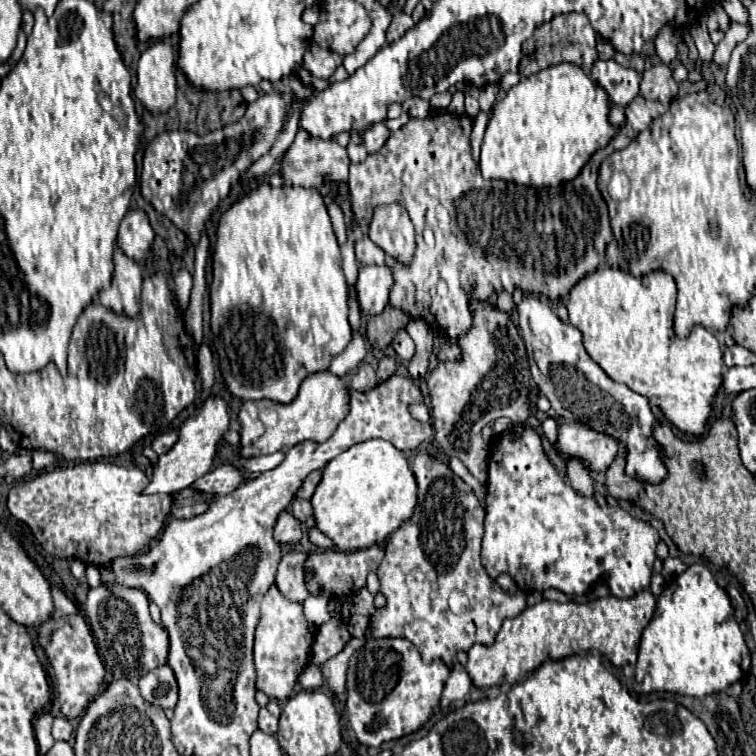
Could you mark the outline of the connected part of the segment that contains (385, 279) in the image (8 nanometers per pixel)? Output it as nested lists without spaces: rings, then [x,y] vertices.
[[[369,265],[359,269],[359,277],[355,281],[355,299],[363,315],[377,315],[389,301],[393,279],[389,267]]]

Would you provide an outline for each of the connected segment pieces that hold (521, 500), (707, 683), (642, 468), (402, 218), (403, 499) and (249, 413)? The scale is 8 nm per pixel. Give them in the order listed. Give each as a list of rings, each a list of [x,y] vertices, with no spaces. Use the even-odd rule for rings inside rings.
[[[517,427],[513,433],[501,435],[495,439],[493,447],[491,447],[491,459],[489,459],[489,479],[487,479],[487,499],[485,499],[485,537],[483,537],[483,547],[481,547],[481,563],[487,569],[487,573],[491,575],[491,579],[497,579],[497,575],[501,573],[509,573],[517,587],[523,593],[531,593],[531,591],[545,591],[545,589],[559,589],[567,595],[585,595],[593,585],[597,585],[599,581],[607,579],[607,585],[611,589],[611,593],[619,599],[627,599],[633,597],[635,593],[643,591],[649,587],[651,581],[651,571],[653,571],[653,563],[655,563],[655,547],[659,543],[659,535],[657,531],[647,525],[641,519],[631,517],[627,511],[615,507],[615,509],[601,509],[595,501],[595,497],[583,497],[579,493],[575,493],[571,489],[571,483],[567,477],[559,475],[555,471],[555,467],[549,463],[547,455],[543,453],[543,445],[541,445],[541,437],[527,427]]]
[[[689,565],[687,571],[681,573],[671,585],[667,585],[663,593],[657,597],[657,609],[653,613],[653,619],[643,629],[635,683],[637,693],[671,691],[691,697],[705,697],[727,689],[743,675],[747,675],[749,669],[751,669],[751,653],[733,617],[733,607],[725,589],[721,589],[715,583],[713,575],[705,565]]]
[[[525,295],[517,305],[519,331],[527,347],[533,381],[539,387],[541,397],[547,397],[553,411],[567,419],[579,421],[593,431],[611,435],[625,449],[625,473],[643,483],[661,483],[667,477],[661,451],[653,439],[655,415],[649,407],[649,399],[631,391],[627,385],[613,381],[585,351],[581,331],[573,325],[565,325],[547,303],[535,295]]]
[[[393,203],[377,207],[369,227],[369,237],[399,263],[411,263],[415,253],[415,229],[403,205]]]
[[[385,439],[357,443],[331,459],[311,497],[317,529],[341,551],[383,545],[387,535],[407,521],[417,503],[417,483],[407,459]]]
[[[329,371],[309,375],[301,387],[299,395],[283,405],[283,403],[273,403],[269,399],[259,399],[259,401],[245,401],[239,407],[239,423],[241,423],[241,457],[249,459],[255,455],[267,455],[273,451],[279,451],[283,447],[293,447],[305,439],[311,441],[327,441],[337,425],[345,419],[349,411],[349,393],[347,385],[343,379],[331,375]],[[267,407],[267,423],[261,419],[261,409]]]

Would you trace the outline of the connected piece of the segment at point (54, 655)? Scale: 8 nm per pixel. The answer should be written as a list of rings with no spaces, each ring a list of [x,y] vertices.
[[[81,615],[49,619],[39,627],[39,643],[51,659],[51,667],[55,671],[55,689],[61,701],[61,713],[67,719],[73,719],[83,713],[83,709],[101,693],[101,683],[105,677],[105,665],[97,653],[93,635]]]

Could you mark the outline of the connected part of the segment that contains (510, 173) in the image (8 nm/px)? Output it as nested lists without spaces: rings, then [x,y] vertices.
[[[559,63],[521,79],[491,111],[481,143],[483,177],[527,187],[557,187],[575,179],[589,157],[617,133],[607,119],[609,107],[607,93],[573,63]]]

